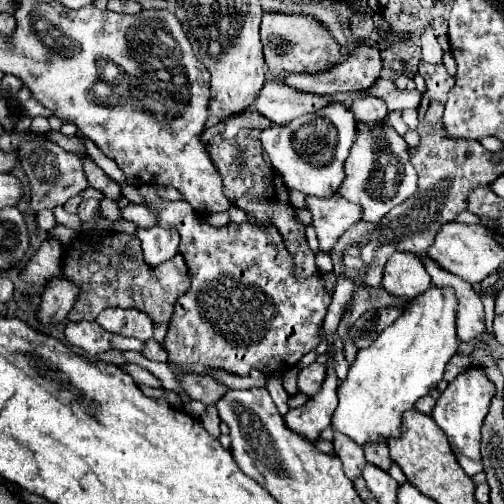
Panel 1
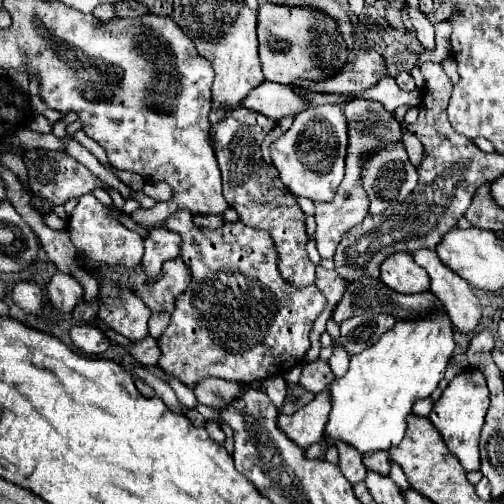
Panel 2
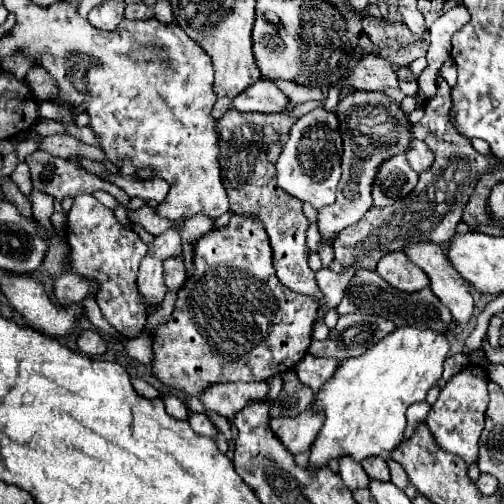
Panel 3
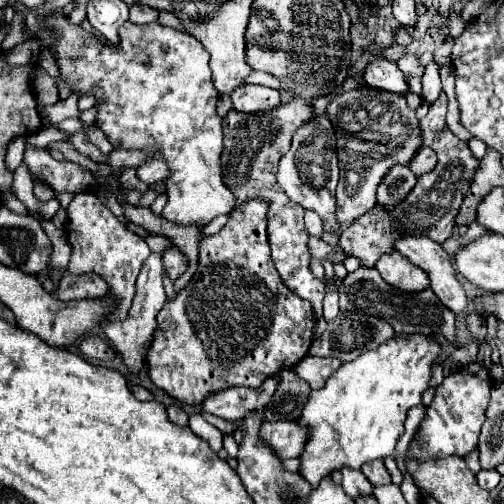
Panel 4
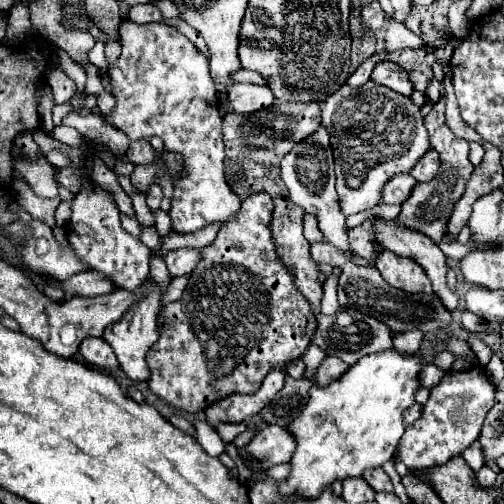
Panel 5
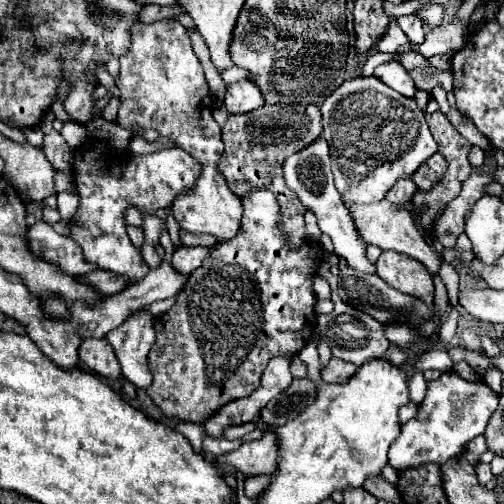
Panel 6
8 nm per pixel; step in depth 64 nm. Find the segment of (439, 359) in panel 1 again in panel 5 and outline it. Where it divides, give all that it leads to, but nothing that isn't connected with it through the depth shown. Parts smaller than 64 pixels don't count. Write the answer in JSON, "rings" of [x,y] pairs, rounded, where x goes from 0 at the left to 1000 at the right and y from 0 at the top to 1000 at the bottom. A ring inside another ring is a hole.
{"rings":[[[774,690],[718,706],[647,770],[619,766],[607,810],[571,845],[587,865],[591,889],[575,913],[579,937],[571,956],[556,964],[556,980],[591,972],[607,988],[627,988],[663,952],[718,944],[726,929],[750,929],[774,913],[806,857],[798,825],[825,798],[821,786],[837,766],[837,726],[841,710],[833,702],[802,702]]]}

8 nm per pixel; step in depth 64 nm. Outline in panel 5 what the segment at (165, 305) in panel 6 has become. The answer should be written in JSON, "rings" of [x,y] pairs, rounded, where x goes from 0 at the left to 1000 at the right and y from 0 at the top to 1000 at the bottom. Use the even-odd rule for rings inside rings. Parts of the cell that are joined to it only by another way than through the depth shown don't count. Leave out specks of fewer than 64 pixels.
{"rings":[[[369,544],[357,550],[345,550],[335,565],[333,577],[321,587],[321,611],[349,595],[355,595],[361,589],[361,583],[373,563],[377,544]]]}

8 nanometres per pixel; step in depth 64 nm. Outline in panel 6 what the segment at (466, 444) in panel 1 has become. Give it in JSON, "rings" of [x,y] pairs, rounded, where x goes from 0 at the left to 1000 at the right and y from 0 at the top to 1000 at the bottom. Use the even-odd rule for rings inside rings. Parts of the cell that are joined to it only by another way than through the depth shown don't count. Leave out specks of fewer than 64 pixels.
{"rings":[[[881,738],[869,754],[849,758],[849,778],[829,806],[825,829],[798,845],[798,861],[774,885],[774,923],[798,935],[853,917],[875,923],[917,901],[925,881],[960,857],[984,802],[988,786],[964,758],[933,758],[905,738]]]}

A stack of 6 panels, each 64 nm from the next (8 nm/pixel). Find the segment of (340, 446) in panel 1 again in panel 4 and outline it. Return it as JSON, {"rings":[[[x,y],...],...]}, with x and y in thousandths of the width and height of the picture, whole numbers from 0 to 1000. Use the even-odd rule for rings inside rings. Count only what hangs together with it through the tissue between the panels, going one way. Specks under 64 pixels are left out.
{"rings":[[[683,929],[679,933],[679,964],[690,984],[710,984],[710,980],[738,980],[738,960],[730,960],[730,948],[718,940],[718,933],[698,933]]]}

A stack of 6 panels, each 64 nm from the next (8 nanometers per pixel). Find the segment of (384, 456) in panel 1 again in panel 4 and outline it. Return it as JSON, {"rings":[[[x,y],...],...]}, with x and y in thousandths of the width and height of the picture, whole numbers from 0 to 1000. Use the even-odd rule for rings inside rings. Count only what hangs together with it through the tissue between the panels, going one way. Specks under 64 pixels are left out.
{"rings":[[[742,913],[738,921],[722,921],[718,929],[722,944],[742,960],[742,964],[754,964],[754,960],[774,960],[774,940],[762,925],[758,913]]]}

